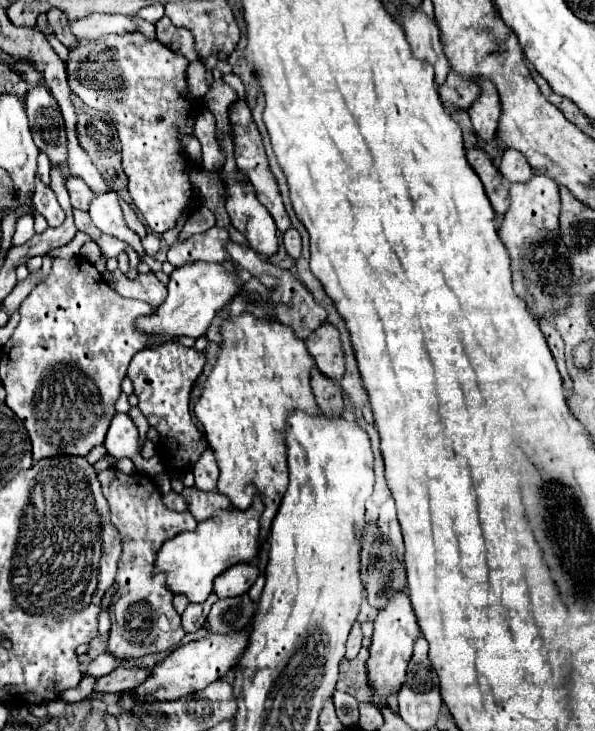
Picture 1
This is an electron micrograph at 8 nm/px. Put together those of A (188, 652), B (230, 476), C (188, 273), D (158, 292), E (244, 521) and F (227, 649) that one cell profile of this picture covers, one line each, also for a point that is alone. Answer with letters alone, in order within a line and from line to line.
A F
B
C
D
E

